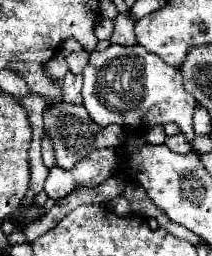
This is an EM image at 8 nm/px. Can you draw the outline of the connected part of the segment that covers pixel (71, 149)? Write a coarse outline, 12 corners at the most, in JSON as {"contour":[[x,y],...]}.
{"contour":[[51,105],[43,127],[61,169],[123,143],[97,125],[83,105]]}

